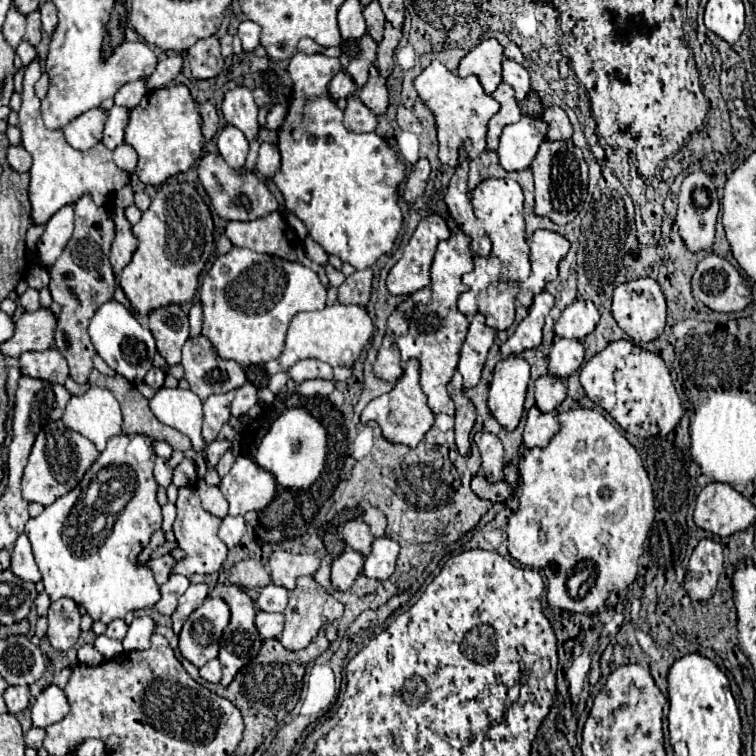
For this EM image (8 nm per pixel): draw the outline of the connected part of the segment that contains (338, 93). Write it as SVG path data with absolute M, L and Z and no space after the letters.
M338 72L338 74L332 78L332 82L330 82L330 96L332 96L332 98L348 98L348 96L352 96L356 90L358 90L358 88L356 88L354 80L352 80L346 72Z

